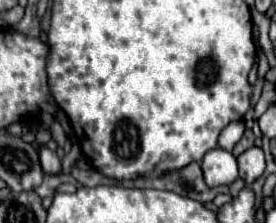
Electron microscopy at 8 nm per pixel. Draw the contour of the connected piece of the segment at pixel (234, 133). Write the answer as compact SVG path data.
M239 120L239 122L231 122L223 128L223 132L219 134L219 146L225 148L225 150L233 150L233 146L239 142L239 138L243 136L243 130L245 130L245 122Z

